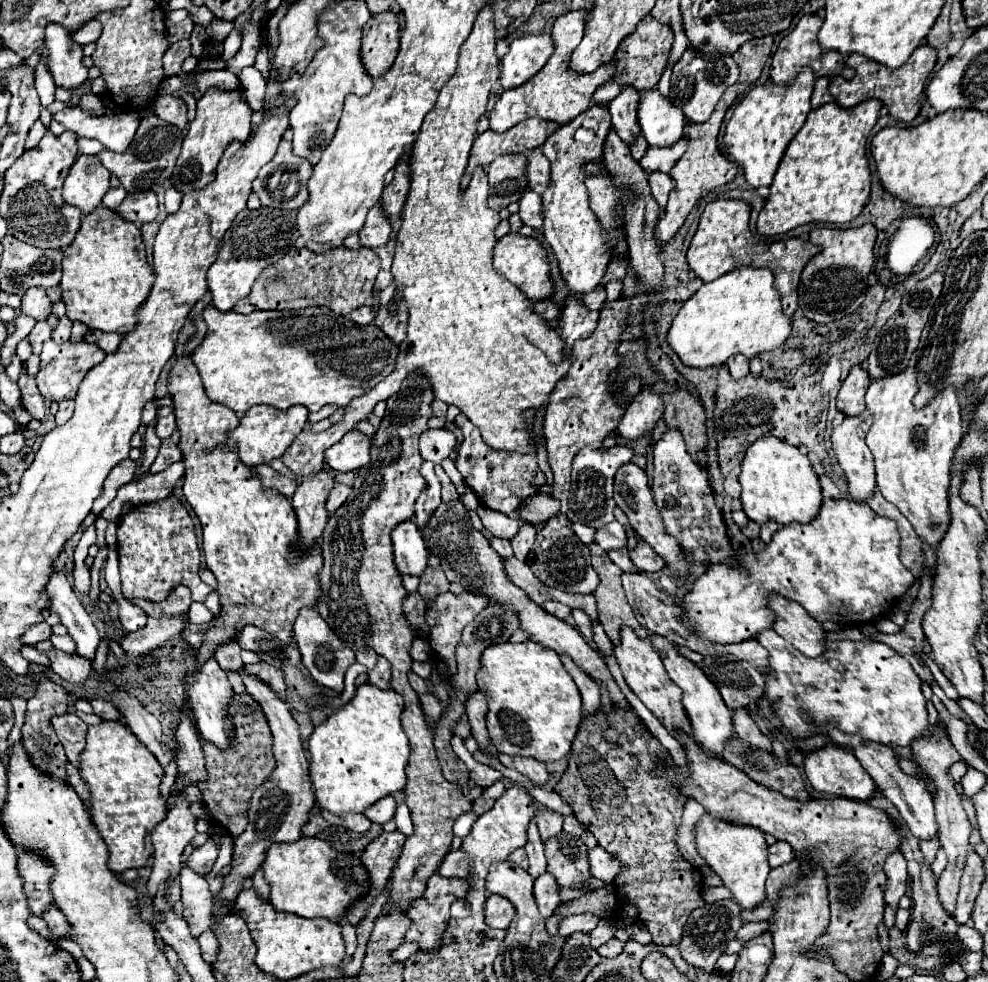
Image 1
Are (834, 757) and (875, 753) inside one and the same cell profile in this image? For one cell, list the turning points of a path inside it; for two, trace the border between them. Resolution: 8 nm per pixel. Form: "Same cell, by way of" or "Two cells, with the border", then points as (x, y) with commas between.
Two cells, with the border (841, 747), (852, 751), (861, 763), (861, 766), (871, 775), (876, 787)

